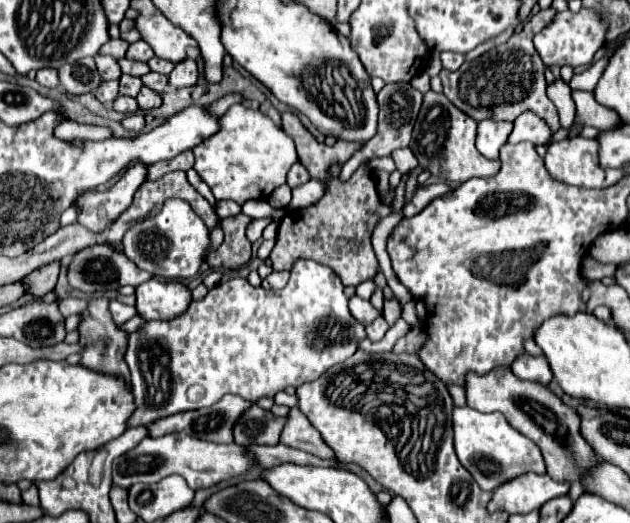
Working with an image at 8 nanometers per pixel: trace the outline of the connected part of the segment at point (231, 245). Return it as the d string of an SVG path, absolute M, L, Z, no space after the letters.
M238 213L234 217L222 219L224 243L208 255L208 265L216 269L238 269L250 261L250 241L246 237L246 227L252 217Z

